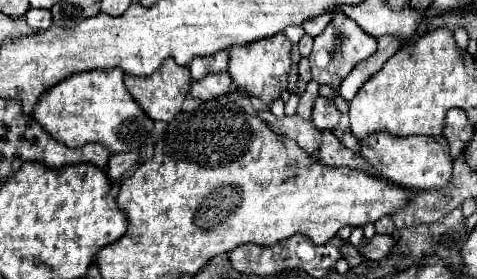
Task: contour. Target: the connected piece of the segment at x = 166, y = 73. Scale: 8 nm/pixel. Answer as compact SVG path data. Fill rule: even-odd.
M168 58L152 76L130 76L130 74L126 74L124 84L126 84L128 92L132 94L132 98L136 98L140 102L142 110L152 120L170 122L182 110L182 102L184 102L184 98L190 90L190 84L192 84L192 76L190 76L188 66L180 66L180 64L176 64L174 58Z

